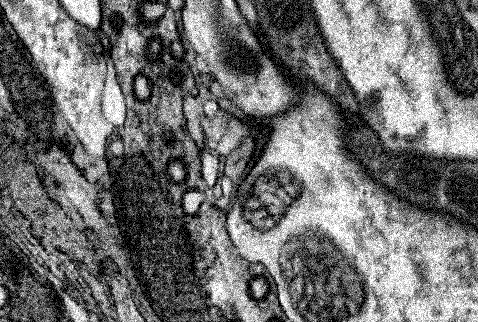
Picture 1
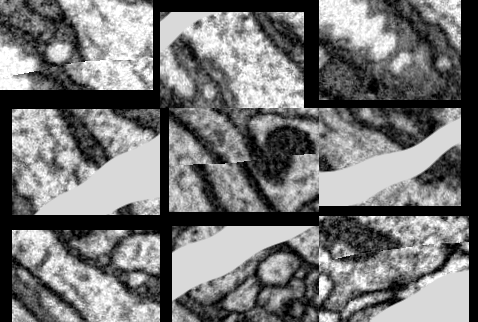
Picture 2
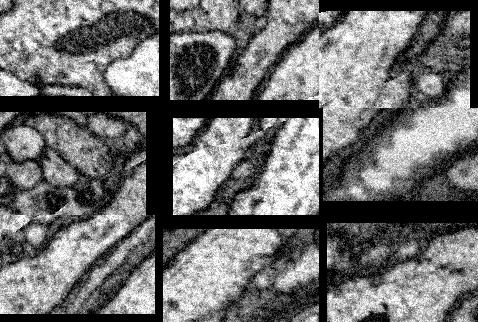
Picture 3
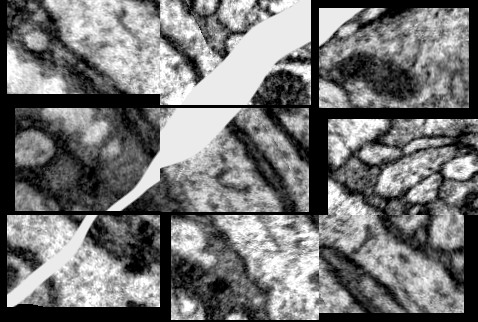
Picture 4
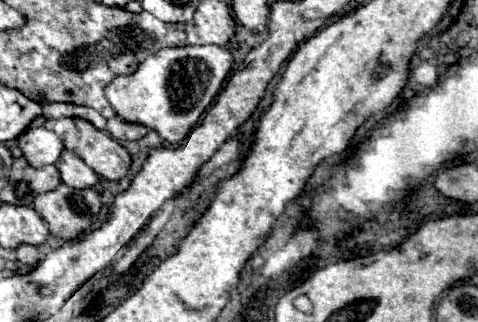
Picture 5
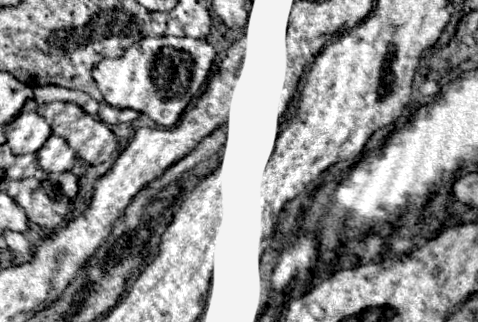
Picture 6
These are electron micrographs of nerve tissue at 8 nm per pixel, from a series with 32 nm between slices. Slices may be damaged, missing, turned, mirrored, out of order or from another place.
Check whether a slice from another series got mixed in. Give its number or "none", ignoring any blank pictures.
1

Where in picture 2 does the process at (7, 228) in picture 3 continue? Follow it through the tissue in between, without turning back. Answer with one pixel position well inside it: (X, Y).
(147, 252)

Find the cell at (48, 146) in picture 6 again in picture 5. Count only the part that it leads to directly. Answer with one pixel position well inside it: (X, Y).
(75, 173)

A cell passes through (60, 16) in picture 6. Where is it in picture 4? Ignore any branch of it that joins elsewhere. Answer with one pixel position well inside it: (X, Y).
(427, 64)

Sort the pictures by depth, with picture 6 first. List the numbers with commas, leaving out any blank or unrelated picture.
6, 5, 3, 2, 4

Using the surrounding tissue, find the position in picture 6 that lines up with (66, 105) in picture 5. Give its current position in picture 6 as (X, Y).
(57, 88)

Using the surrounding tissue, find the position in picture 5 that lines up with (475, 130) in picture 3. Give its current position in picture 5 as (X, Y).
(456, 142)

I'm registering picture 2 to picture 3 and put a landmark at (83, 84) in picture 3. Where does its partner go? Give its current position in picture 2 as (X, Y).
(355, 293)

